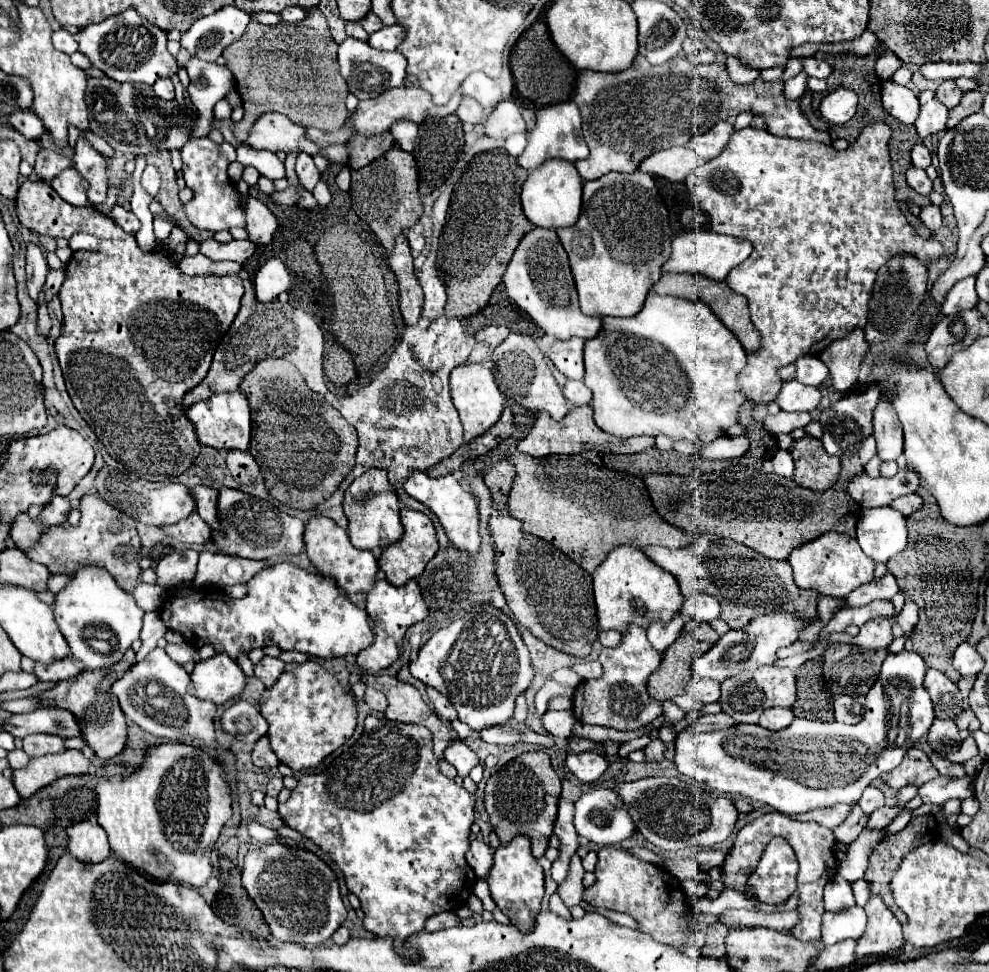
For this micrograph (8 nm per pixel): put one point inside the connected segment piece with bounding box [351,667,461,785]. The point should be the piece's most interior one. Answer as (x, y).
(405, 704)

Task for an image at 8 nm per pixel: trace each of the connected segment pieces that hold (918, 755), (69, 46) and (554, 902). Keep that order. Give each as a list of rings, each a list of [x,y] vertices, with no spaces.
[[[913,747],[913,749],[907,751],[903,763],[897,769],[885,773],[881,779],[893,789],[901,789],[901,787],[907,787],[907,785],[919,787],[919,785],[923,785],[925,781],[929,781],[937,775],[939,775],[939,771],[931,765],[929,757],[921,749]]]
[[[65,29],[55,31],[53,37],[51,37],[51,41],[53,41],[53,47],[55,47],[57,51],[63,51],[63,53],[67,53],[67,55],[71,55],[71,53],[77,51],[77,41],[75,41],[73,35],[71,35],[69,31],[65,31]]]
[[[557,892],[549,899],[549,909],[553,911],[555,915],[563,917],[563,919],[571,919],[570,910],[567,909],[567,906],[563,903],[559,895],[557,895]]]

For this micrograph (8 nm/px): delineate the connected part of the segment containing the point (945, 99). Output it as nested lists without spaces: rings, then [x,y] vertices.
[[[943,81],[939,87],[937,87],[937,91],[935,91],[935,97],[943,103],[943,105],[947,105],[947,109],[953,109],[957,103],[959,103],[959,99],[961,99],[961,89],[957,89],[955,85],[953,85],[953,81]]]

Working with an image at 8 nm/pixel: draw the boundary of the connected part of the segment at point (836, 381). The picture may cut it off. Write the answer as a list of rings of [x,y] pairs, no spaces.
[[[853,329],[849,337],[831,341],[819,353],[819,359],[829,365],[829,375],[835,391],[845,393],[857,383],[859,365],[867,351],[869,351],[869,343],[863,337],[863,329]]]

